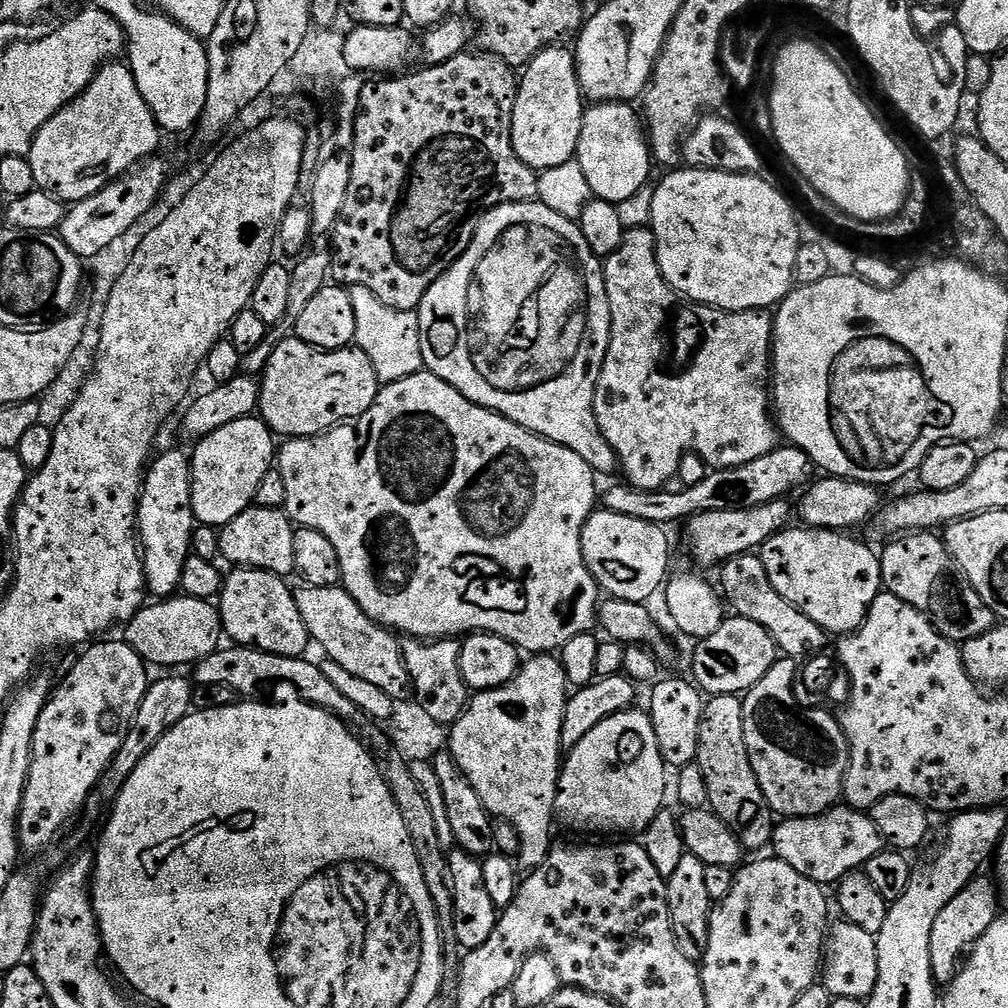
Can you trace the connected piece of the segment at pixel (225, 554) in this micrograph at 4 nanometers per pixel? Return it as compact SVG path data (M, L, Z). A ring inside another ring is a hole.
M253 505L219 529L220 556L235 567L266 569L285 578L291 577L296 572L295 529L283 509Z

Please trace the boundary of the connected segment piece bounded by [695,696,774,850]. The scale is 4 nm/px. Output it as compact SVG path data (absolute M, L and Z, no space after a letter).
M713 696L705 703L695 763L700 765L706 778L708 803L716 817L726 826L730 826L730 830L745 849L767 849L772 842L774 813L750 766L750 754L746 750L744 733L744 701L740 696Z

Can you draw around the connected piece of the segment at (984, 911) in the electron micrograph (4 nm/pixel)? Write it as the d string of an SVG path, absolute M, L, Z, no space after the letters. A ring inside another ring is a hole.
M984 874L977 875L975 880L965 886L962 894L954 894L954 898L950 898L946 910L942 910L942 914L938 914L934 922L934 930L930 934L930 966L937 985L951 984L962 964L960 951L964 947L965 951L980 940L982 934L986 934L986 930L990 930L990 926L998 918L1002 900L998 895L997 885L989 877L988 880Z

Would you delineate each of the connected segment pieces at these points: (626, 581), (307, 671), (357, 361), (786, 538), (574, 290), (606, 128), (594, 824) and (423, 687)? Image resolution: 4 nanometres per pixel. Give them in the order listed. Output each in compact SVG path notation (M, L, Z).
M607 510L593 511L582 530L582 554L590 574L609 597L629 600L643 604L650 601L652 595L659 593L669 579L668 572L668 536L663 527L650 522L642 522L642 518L626 518L626 514L614 514Z
M227 647L212 652L205 660L195 665L194 680L197 685L234 686L234 690L240 693L241 697L252 702L285 704L291 700L301 700L325 708L349 725L357 726L356 724L365 722L364 713L326 678L319 663L311 664L304 656L279 656L257 648Z
M295 338L282 341L269 354L268 365L264 368L264 377L259 377L258 383L260 386L259 419L263 420L280 438L318 436L338 424L353 421L366 410L370 410L374 398L380 393L382 387L382 381L377 378L370 358L366 358L361 348L349 346L328 352L325 348L315 348L304 340Z
M789 526L769 536L758 549L770 584L778 594L829 634L847 634L860 628L868 607L882 591L877 549L852 536L834 528Z
M539 202L500 204L497 208L491 208L489 212L485 212L480 217L476 225L476 233L468 244L467 250L436 279L434 286L430 286L430 290L426 290L418 309L418 315L420 317L422 358L427 371L442 378L450 386L454 386L454 390L458 390L470 402L483 408L489 408L499 416L505 416L507 420L522 426L527 432L533 432L535 436L541 436L550 442L574 450L574 454L582 457L591 466L592 471L601 477L617 475L616 455L610 442L606 442L594 414L598 378L602 374L602 366L606 362L606 354L612 337L610 302L606 294L601 257L596 256L594 250L590 250L590 242L586 242L577 221L562 218L562 214L554 214L554 210L550 210Z
M628 102L593 103L585 111L574 157L582 166L582 174L586 174L586 182L590 182L593 197L614 205L638 194L649 183L648 175L654 169L645 125L632 107Z
M633 706L625 712L607 716L578 746L567 753L560 769L560 789L556 791L556 811L572 828L585 828L588 832L636 832L643 833L648 823L665 807L664 787L669 787L666 765L658 750L658 738L654 734L652 720L647 711Z
M404 636L400 640L400 649L408 672L412 675L412 683L422 709L426 710L435 722L445 726L456 723L470 699L470 689L462 678L460 669L460 646L461 641L456 638L426 641L418 640L415 636Z

